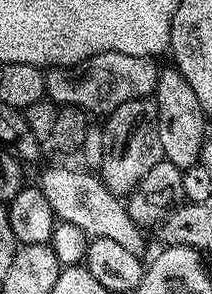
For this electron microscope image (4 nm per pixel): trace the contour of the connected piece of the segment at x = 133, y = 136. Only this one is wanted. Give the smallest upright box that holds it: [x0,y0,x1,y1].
[97,99,163,198]

